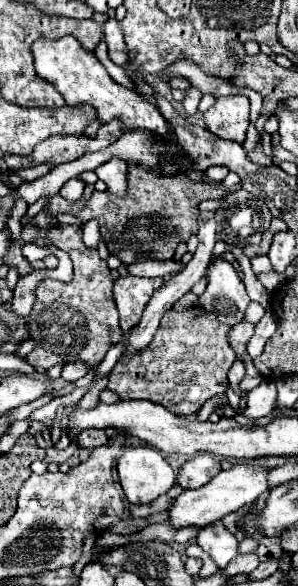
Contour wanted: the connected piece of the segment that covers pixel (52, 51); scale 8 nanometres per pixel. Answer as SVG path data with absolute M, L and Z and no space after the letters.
M65 35L61 39L47 39L41 37L31 45L31 53L35 59L35 71L41 79L55 85L55 89L65 97L67 105L79 105L89 103L97 109L99 121L107 123L111 119L123 121L125 129L149 129L157 131L157 135L165 135L165 119L159 113L159 109L151 103L147 103L143 97L139 97L135 91L121 87L115 83L101 61L95 57L93 51L85 49L73 35Z

